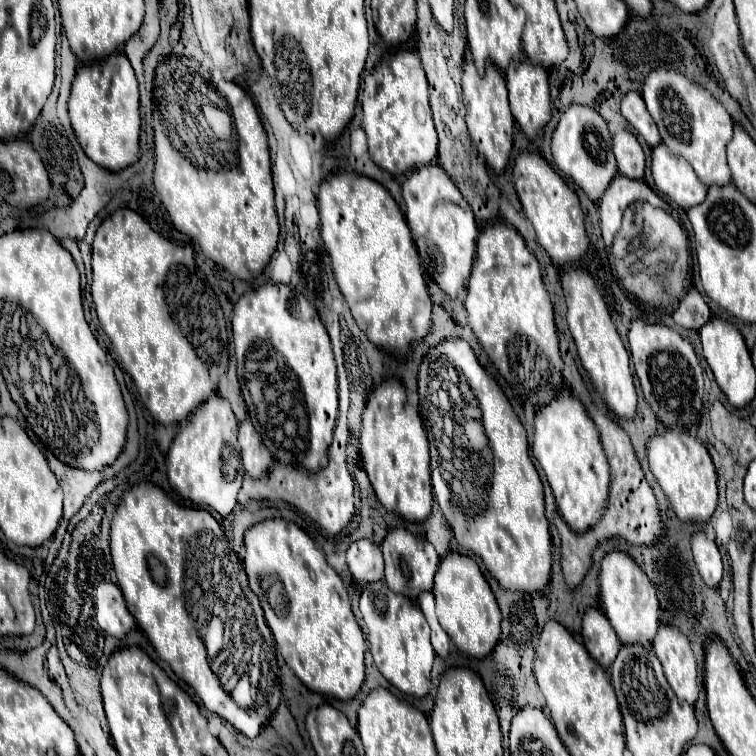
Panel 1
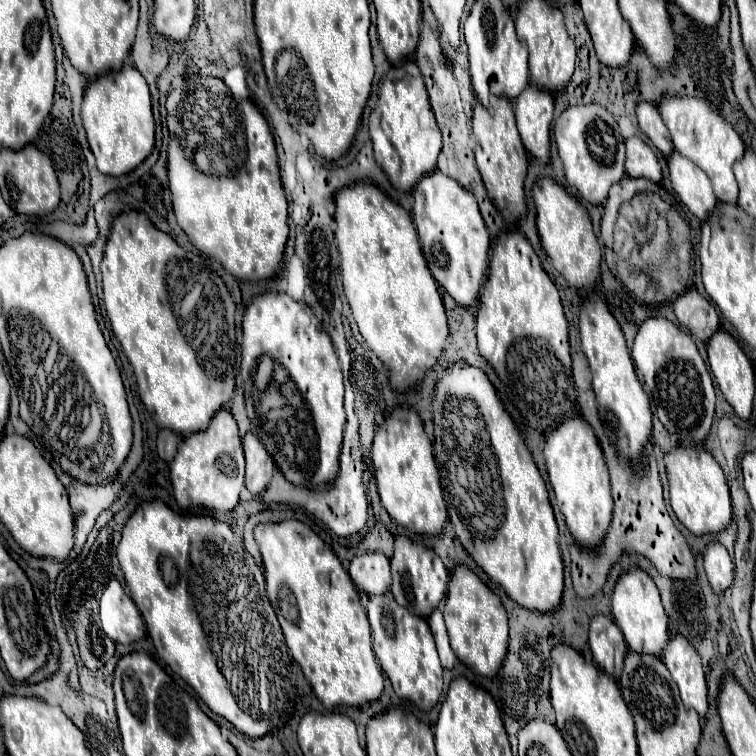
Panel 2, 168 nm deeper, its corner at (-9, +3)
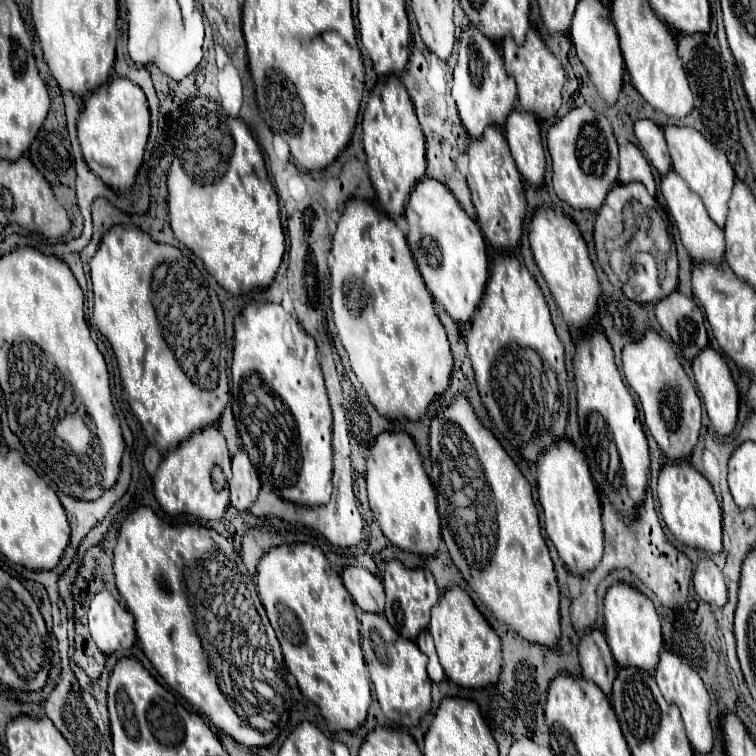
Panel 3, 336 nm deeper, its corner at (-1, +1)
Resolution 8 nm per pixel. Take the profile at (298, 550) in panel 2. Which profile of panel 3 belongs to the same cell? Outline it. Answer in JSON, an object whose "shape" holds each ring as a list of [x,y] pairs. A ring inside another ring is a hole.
{"shape":[[[290,544],[276,546],[260,558],[256,586],[280,640],[284,662],[298,680],[302,694],[318,706],[330,732],[356,732],[368,716],[372,696],[360,650],[356,606],[342,578],[330,568],[320,548]]]}

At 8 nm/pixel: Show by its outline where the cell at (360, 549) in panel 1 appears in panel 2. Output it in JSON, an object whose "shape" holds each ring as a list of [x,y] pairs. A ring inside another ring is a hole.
{"shape":[[[382,552],[356,556],[348,568],[350,578],[368,594],[384,594],[390,588],[390,560]]]}

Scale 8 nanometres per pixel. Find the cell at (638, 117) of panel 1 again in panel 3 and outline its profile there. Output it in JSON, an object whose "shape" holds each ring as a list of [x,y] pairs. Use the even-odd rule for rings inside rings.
{"shape":[[[636,120],[634,122],[634,134],[648,158],[648,162],[658,170],[660,176],[668,174],[672,168],[668,146],[664,140],[664,132],[658,124],[652,120]]]}

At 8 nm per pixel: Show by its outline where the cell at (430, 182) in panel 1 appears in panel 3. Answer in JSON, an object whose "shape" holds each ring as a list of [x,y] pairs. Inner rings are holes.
{"shape":[[[422,178],[414,186],[406,206],[406,220],[410,226],[408,246],[428,292],[454,322],[466,324],[476,312],[490,276],[486,242],[478,224],[460,208],[450,190],[432,178]]]}

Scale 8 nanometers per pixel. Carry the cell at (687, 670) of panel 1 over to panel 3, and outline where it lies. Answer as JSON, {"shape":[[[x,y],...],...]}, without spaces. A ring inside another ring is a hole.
{"shape":[[[662,652],[654,678],[656,678],[656,684],[658,684],[664,700],[668,704],[676,704],[678,706],[678,710],[682,714],[682,720],[684,720],[684,726],[686,726],[686,736],[690,740],[692,750],[698,752],[698,754],[712,752],[712,748],[714,748],[714,734],[712,734],[710,718],[708,718],[708,714],[710,714],[710,694],[708,694],[702,678],[696,674],[696,670],[692,670],[676,654]]]}

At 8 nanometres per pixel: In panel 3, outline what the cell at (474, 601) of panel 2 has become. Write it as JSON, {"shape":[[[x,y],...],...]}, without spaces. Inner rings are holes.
{"shape":[[[454,586],[442,594],[438,606],[432,610],[428,632],[434,638],[440,664],[454,684],[464,688],[484,688],[498,682],[502,664],[500,638],[462,588]]]}

